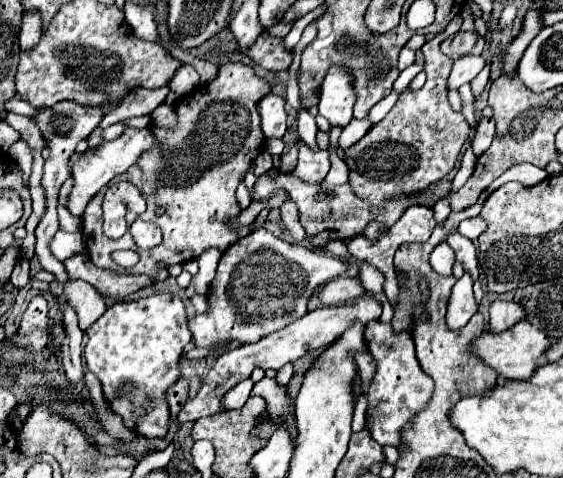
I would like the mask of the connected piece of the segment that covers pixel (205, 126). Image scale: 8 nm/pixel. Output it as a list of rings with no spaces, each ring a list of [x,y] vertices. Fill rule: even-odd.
[[[224,63],[220,65],[220,73],[218,77],[208,83],[208,85],[200,85],[196,87],[192,93],[184,95],[178,105],[176,105],[176,115],[178,115],[178,125],[174,129],[168,129],[168,127],[156,127],[156,125],[150,125],[152,133],[156,133],[154,137],[158,137],[158,143],[160,147],[154,147],[154,149],[148,149],[148,153],[144,153],[142,157],[138,157],[136,165],[132,165],[126,173],[122,173],[120,177],[116,177],[114,181],[132,181],[140,193],[144,195],[146,199],[146,205],[148,209],[144,211],[142,219],[144,221],[154,221],[162,233],[164,233],[164,241],[150,249],[150,251],[144,251],[144,249],[138,249],[134,245],[134,239],[130,235],[130,231],[114,241],[114,239],[108,239],[102,235],[102,199],[104,199],[104,191],[102,189],[86,207],[84,211],[84,223],[82,223],[82,233],[84,233],[84,239],[86,239],[86,249],[88,249],[88,257],[90,261],[96,265],[96,267],[102,267],[102,269],[112,269],[112,271],[118,271],[118,273],[130,273],[130,275],[150,275],[158,281],[164,281],[168,277],[168,269],[158,269],[158,263],[164,263],[166,267],[168,265],[176,265],[176,263],[186,263],[190,259],[196,259],[204,249],[208,247],[218,247],[222,251],[226,251],[232,243],[238,241],[238,235],[236,231],[228,229],[226,227],[226,221],[228,219],[234,219],[238,213],[240,213],[240,207],[236,203],[236,187],[242,183],[246,171],[250,169],[252,161],[256,159],[258,153],[252,153],[252,119],[250,119],[250,103],[252,103],[252,87],[262,87],[262,81],[256,79],[256,83],[252,83],[250,79],[250,71],[254,71],[250,65],[246,63]],[[156,207],[164,207],[166,213],[162,217],[156,217],[154,211]],[[118,249],[132,249],[132,251],[138,251],[140,255],[140,261],[130,267],[130,269],[122,269],[118,267],[114,261],[112,261],[112,253],[118,251]]]

